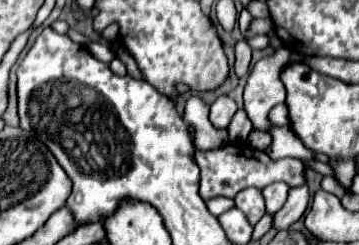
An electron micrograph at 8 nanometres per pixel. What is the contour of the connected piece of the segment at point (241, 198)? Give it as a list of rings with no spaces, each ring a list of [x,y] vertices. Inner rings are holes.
[[[249,187],[243,189],[237,197],[235,197],[235,207],[241,209],[249,223],[255,225],[263,215],[265,215],[265,207],[263,207],[263,193],[257,187]]]

